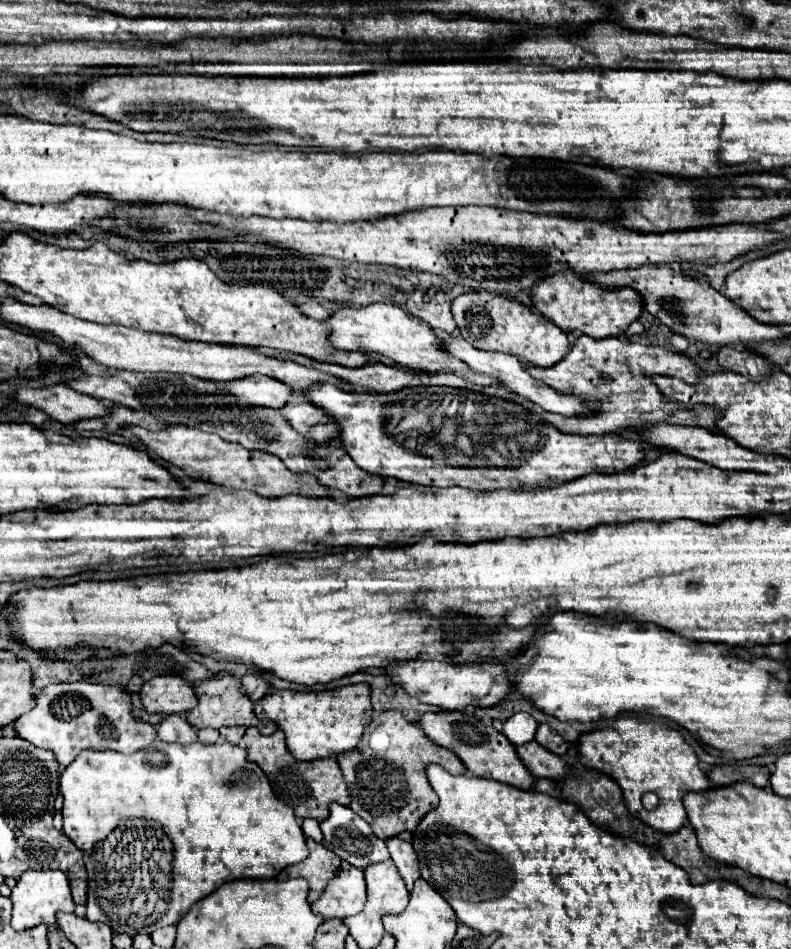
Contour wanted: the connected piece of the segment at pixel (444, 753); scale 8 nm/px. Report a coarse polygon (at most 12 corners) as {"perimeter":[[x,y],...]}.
{"perimeter":[[399,711],[337,761],[379,839],[437,807],[425,775],[467,773]]}

